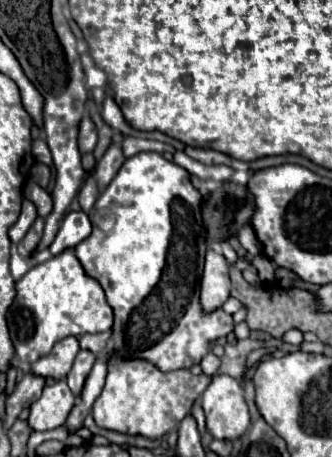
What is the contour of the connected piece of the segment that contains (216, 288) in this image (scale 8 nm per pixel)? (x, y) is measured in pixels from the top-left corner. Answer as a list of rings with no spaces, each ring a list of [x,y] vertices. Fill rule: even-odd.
[[[207,251],[205,269],[201,277],[201,309],[203,313],[213,313],[229,299],[229,265],[223,255]]]

